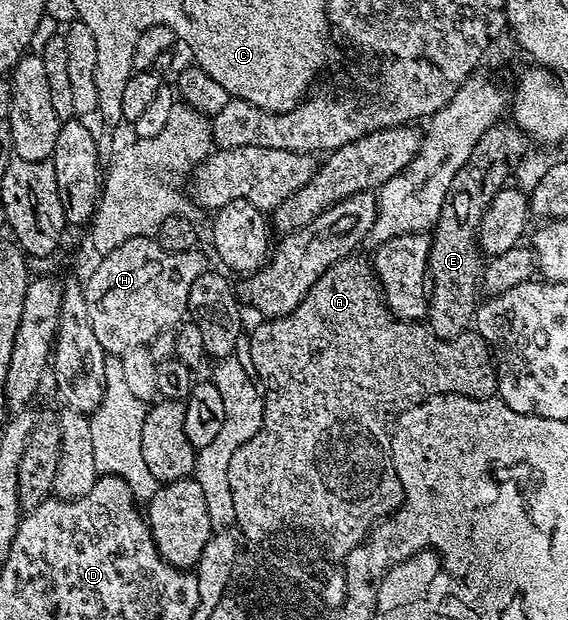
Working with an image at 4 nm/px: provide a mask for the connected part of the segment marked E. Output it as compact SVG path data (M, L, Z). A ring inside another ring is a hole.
M511 122L495 123L474 145L470 161L462 165L458 177L448 194L442 213L438 217L428 245L428 318L426 325L440 339L453 339L466 333L473 326L476 318L478 298L482 291L482 276L486 266L482 258L478 236L480 222L494 197L509 182L516 162L530 146L523 131Z

